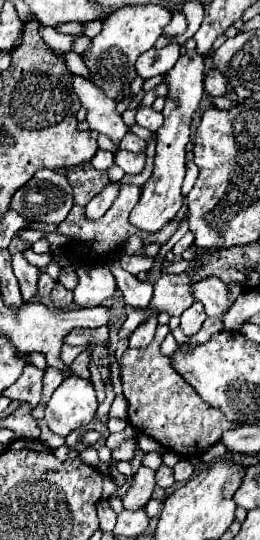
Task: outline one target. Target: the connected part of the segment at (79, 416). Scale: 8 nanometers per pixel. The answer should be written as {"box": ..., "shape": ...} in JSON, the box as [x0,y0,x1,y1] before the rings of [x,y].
{"box":[45,375,97,437],"shape":[[[71,375],[53,391],[45,407],[45,421],[53,433],[67,437],[73,429],[87,425],[95,411],[97,399],[91,381]]]}

